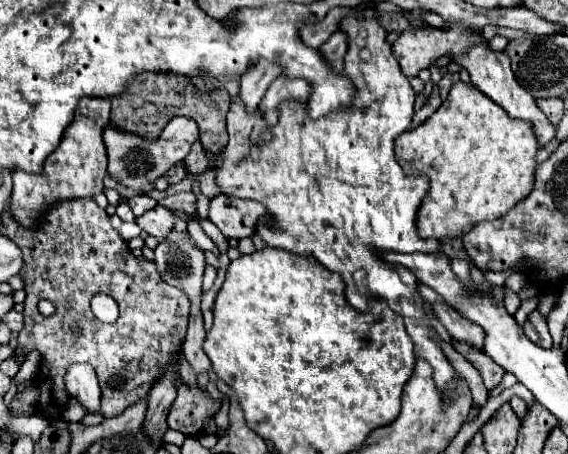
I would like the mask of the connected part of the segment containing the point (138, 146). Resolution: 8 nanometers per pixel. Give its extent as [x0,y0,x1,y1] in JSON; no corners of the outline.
[103,117,199,195]

